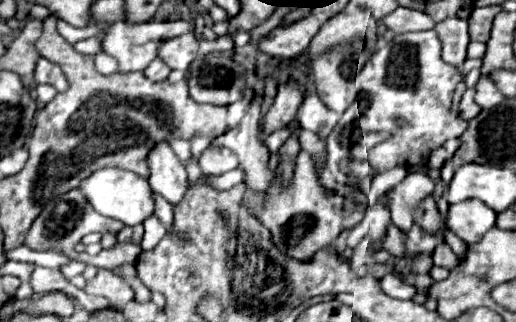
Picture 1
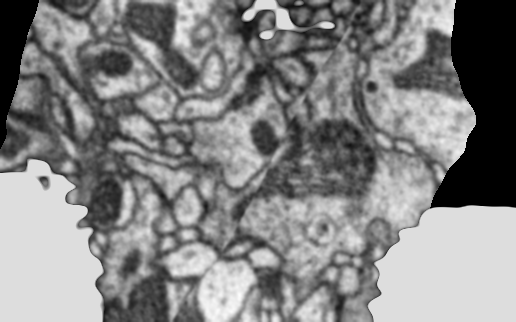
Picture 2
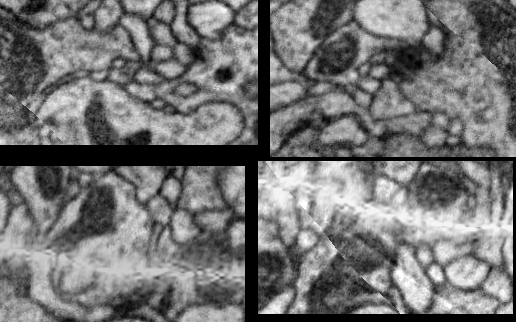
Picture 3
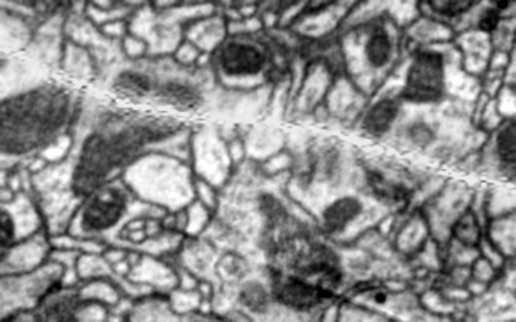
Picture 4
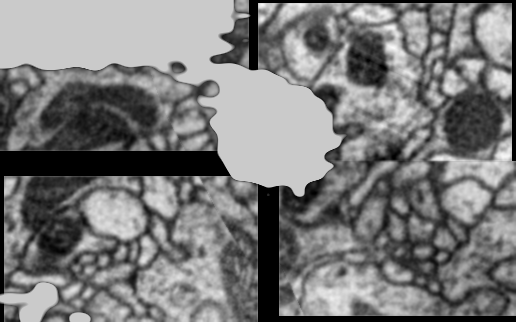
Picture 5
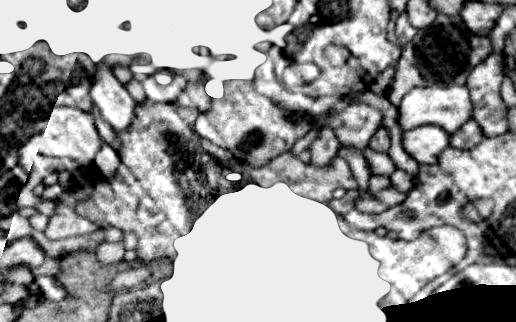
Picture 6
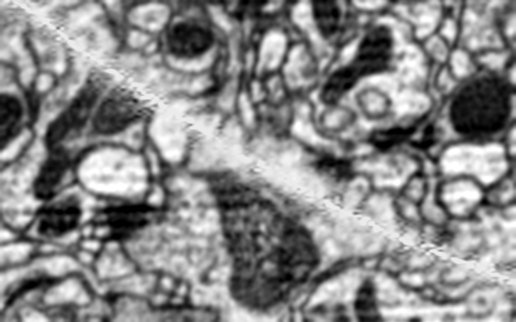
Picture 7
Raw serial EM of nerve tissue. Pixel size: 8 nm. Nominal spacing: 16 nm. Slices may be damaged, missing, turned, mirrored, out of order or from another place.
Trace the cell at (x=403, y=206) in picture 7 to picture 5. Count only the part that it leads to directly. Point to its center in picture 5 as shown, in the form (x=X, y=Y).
(x=419, y=229)

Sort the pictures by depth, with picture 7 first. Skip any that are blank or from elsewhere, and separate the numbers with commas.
7, 3, 6, 2, 4, 1, 5

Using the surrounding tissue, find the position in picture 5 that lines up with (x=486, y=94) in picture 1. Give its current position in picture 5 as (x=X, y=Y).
(x=451, y=83)

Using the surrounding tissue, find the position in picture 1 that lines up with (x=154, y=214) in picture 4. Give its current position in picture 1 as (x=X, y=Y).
(x=110, y=227)

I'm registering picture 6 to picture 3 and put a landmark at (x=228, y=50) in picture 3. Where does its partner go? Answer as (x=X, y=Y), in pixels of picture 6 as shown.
(x=447, y=173)

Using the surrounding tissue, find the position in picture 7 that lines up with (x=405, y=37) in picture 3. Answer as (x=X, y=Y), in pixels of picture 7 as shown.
(x=129, y=197)

